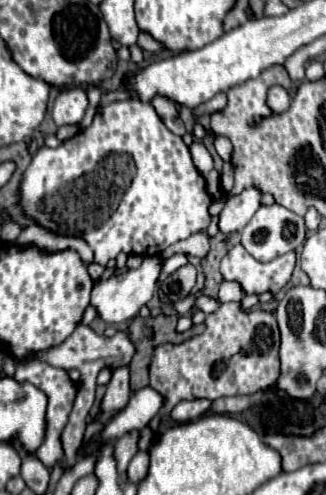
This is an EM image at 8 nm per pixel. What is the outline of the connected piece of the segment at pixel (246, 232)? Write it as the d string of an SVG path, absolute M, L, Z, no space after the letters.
M273 203L269 207L261 207L253 219L247 223L247 227L241 231L241 245L257 259L257 261L271 261L277 255L283 255L287 251L297 249L305 241L305 221L297 213Z

